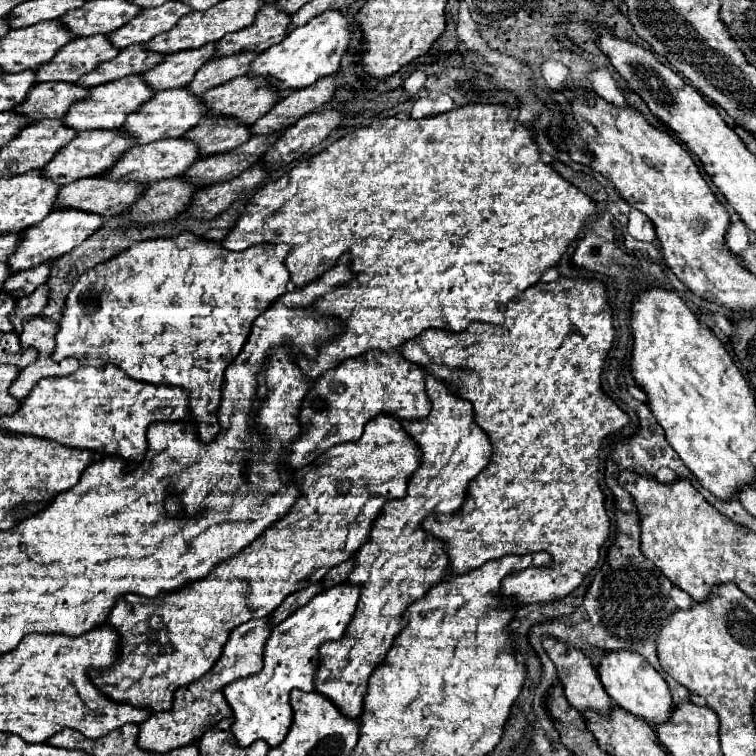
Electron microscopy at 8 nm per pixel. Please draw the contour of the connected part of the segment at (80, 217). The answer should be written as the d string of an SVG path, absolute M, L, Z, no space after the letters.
M76 208L52 210L42 222L38 222L38 226L30 226L30 230L24 230L22 242L20 242L18 250L10 256L8 264L14 272L20 272L20 270L34 268L46 260L60 258L62 254L70 252L74 246L84 242L90 234L94 234L102 226L102 222L104 222L102 214L90 214L90 212L76 210Z

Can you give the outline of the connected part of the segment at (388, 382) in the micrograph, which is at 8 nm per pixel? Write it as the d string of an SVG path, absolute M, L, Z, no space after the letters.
M368 350L358 358L348 358L342 364L338 364L336 368L324 372L316 382L314 382L314 396L312 390L306 394L304 402L302 402L302 410L300 410L300 424L302 424L302 434L292 442L290 456L284 458L286 466L292 470L304 468L308 464L312 464L320 454L324 454L328 448L342 444L342 442L352 442L358 440L362 436L362 430L366 426L366 422L370 422L374 416L378 414L392 414L398 420L420 420L430 412L430 398L426 396L426 388L424 388L424 376L426 370L420 368L418 364L406 360L402 356L400 350Z

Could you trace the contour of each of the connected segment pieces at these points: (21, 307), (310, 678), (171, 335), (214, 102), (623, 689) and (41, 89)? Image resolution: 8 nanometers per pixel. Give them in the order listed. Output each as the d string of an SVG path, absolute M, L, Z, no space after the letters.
M42 284L42 286L38 286L34 290L34 294L28 294L24 298L18 298L16 308L12 312L12 318L14 320L22 320L26 316L42 314L42 308L44 308L44 304L48 300L48 294L50 294L50 290L46 290L46 284Z
M336 584L316 594L306 606L298 608L290 618L280 622L264 648L264 668L260 674L242 678L226 686L224 696L234 712L232 734L240 746L250 746L256 740L266 740L270 746L278 746L292 724L292 708L288 704L290 692L300 688L304 692L314 690L314 678L318 672L320 646L330 640L340 640L346 626L352 622L356 604L360 598L358 584Z
M182 232L176 238L156 238L156 240L142 240L136 242L134 246L130 246L130 250L122 250L122 254L116 254L114 258L110 258L110 262L102 262L98 266L94 266L92 270L88 270L86 274L82 274L78 278L78 282L74 284L74 288L70 290L70 294L66 296L66 310L62 312L62 320L60 320L60 330L56 334L56 348L52 358L54 360L62 360L66 356L74 356L80 360L80 364L106 364L112 362L114 366L118 366L120 370L124 370L130 378L134 380L142 380L142 382L150 382L150 384L172 384L172 386L182 386L190 392L190 416L194 418L196 426L198 426L198 436L202 442L210 442L214 440L216 432L218 432L218 406L220 406L220 394L222 394L222 378L226 372L226 366L238 356L238 352L242 350L248 334L250 334L250 326L252 322L278 298L288 290L288 282L290 282L290 274L284 266L288 254L288 246L286 244L256 244L246 248L244 252L230 252L226 248L222 248L220 242L216 240L206 240L200 238L192 232Z
M250 74L234 78L218 88L210 88L202 94L202 100L208 104L210 114L234 116L244 124L254 124L274 102L280 100L280 94L274 94L262 78L250 78Z
M614 650L606 652L598 666L598 674L602 680L602 686L610 694L610 698L630 714L636 714L638 718L644 718L648 724L660 726L670 720L670 714L674 710L672 694L658 670L654 670L640 654L636 652L626 652L626 650Z
M40 82L30 90L26 102L16 106L16 112L26 114L30 120L40 118L64 118L66 110L86 98L90 88L82 88L78 84L68 82Z

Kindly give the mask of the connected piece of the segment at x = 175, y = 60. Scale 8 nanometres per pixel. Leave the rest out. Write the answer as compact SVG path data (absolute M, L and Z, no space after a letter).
M208 42L206 46L194 50L182 50L178 54L168 54L158 66L144 72L144 78L154 90L182 88L188 86L194 74L214 56L216 56L216 42Z

